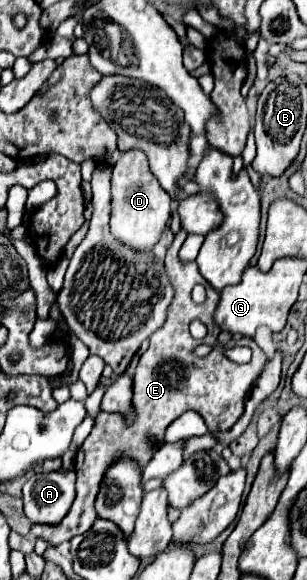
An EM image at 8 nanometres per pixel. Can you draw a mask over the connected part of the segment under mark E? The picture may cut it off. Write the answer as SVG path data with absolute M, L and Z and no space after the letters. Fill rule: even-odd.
M186 231L174 235L172 245L166 253L166 271L172 279L172 285L176 287L176 299L172 301L172 307L168 311L168 323L156 335L150 339L148 351L140 357L136 373L134 373L134 421L126 421L120 413L100 413L96 417L96 425L80 451L74 459L74 471L76 471L76 499L68 511L68 515L58 525L34 525L30 533L34 537L42 537L50 545L60 545L62 541L70 541L76 535L86 533L92 523L98 519L94 511L94 499L98 495L98 489L102 485L102 479L106 471L122 457L128 457L138 463L140 471L146 467L146 463L152 459L152 455L158 451L160 445L164 445L164 431L166 427L178 419L186 411L196 411L204 417L208 429L212 433L216 431L228 431L238 417L244 413L244 401L246 395L254 383L254 379L260 375L260 369L266 363L264 351L254 343L254 339L240 339L236 345L246 345L252 349L252 361L248 365L232 363L222 355L224 349L214 349L206 357L196 357L194 349L198 345L218 345L218 333L220 327L214 321L214 309L218 305L218 293L210 287L210 283L200 275L196 263L184 263L178 259L178 249L182 247L186 239ZM194 285L206 287L206 301L202 305L192 303L192 289ZM192 319L200 319L208 327L208 335L196 343L196 339L188 331L188 323Z

